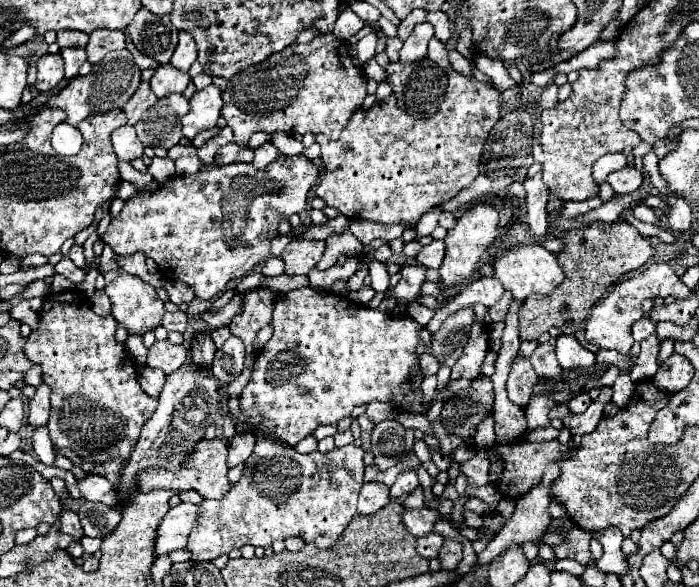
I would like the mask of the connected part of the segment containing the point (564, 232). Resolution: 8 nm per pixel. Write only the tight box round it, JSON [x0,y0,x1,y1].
[520,195,654,341]

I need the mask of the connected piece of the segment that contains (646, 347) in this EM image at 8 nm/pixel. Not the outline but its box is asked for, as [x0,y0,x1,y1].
[630,335,660,383]

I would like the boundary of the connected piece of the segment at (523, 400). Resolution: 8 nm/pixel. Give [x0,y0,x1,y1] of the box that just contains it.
[506,357,538,407]

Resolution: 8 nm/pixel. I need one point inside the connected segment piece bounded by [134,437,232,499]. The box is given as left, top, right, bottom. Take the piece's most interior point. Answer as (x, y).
(205, 470)

